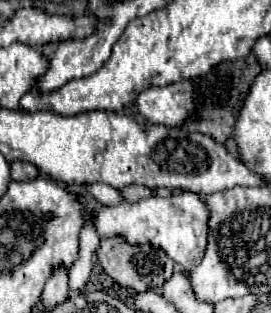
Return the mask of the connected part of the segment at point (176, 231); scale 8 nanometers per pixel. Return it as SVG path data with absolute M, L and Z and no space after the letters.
M171 194L171 196L151 196L135 204L119 202L115 206L101 206L93 216L93 226L101 238L121 236L129 244L151 244L167 252L181 268L191 270L201 262L207 246L207 220L209 210L205 208L199 194Z

